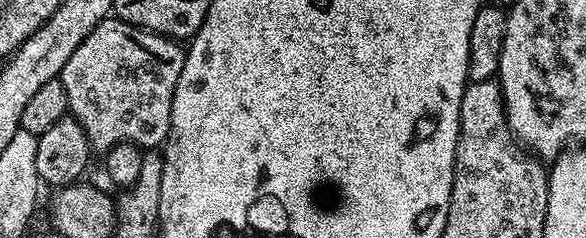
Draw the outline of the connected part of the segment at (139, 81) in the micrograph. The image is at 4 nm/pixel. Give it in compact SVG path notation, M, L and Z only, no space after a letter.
M117 17L103 19L68 57L61 73L69 114L84 129L95 152L111 151L118 143L158 149L170 131L172 101L186 53L181 42L133 27Z

